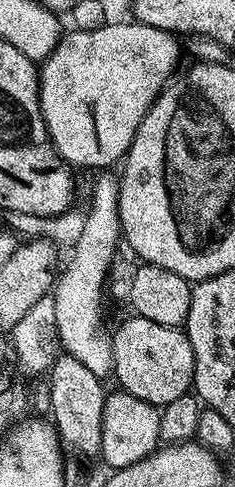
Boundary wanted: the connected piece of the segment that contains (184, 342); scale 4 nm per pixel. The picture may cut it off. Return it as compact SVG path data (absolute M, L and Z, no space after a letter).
M132 314L119 328L114 328L111 335L111 366L113 379L118 386L146 403L152 403L154 407L163 408L169 405L177 397L188 394L192 390L195 381L195 358L193 357L193 345L189 345L189 337L186 330L169 325L157 325L157 321L149 321L145 317Z

